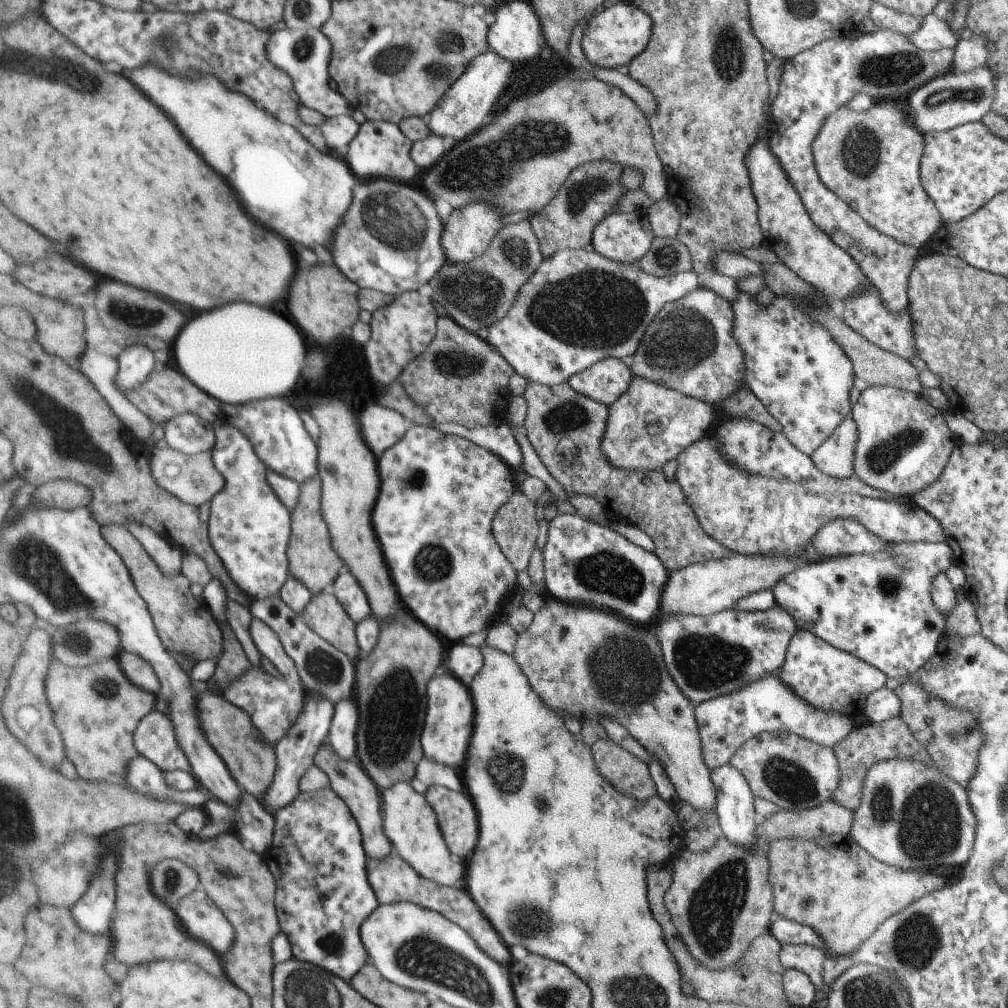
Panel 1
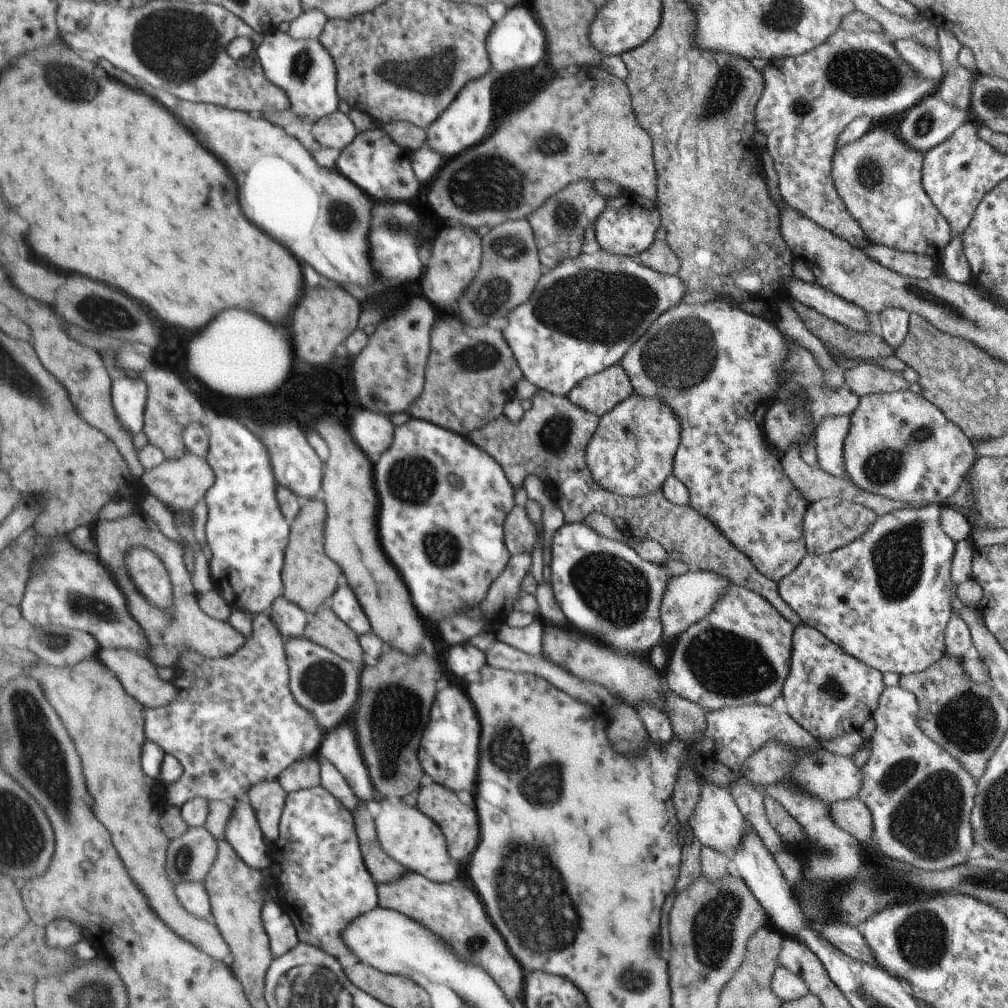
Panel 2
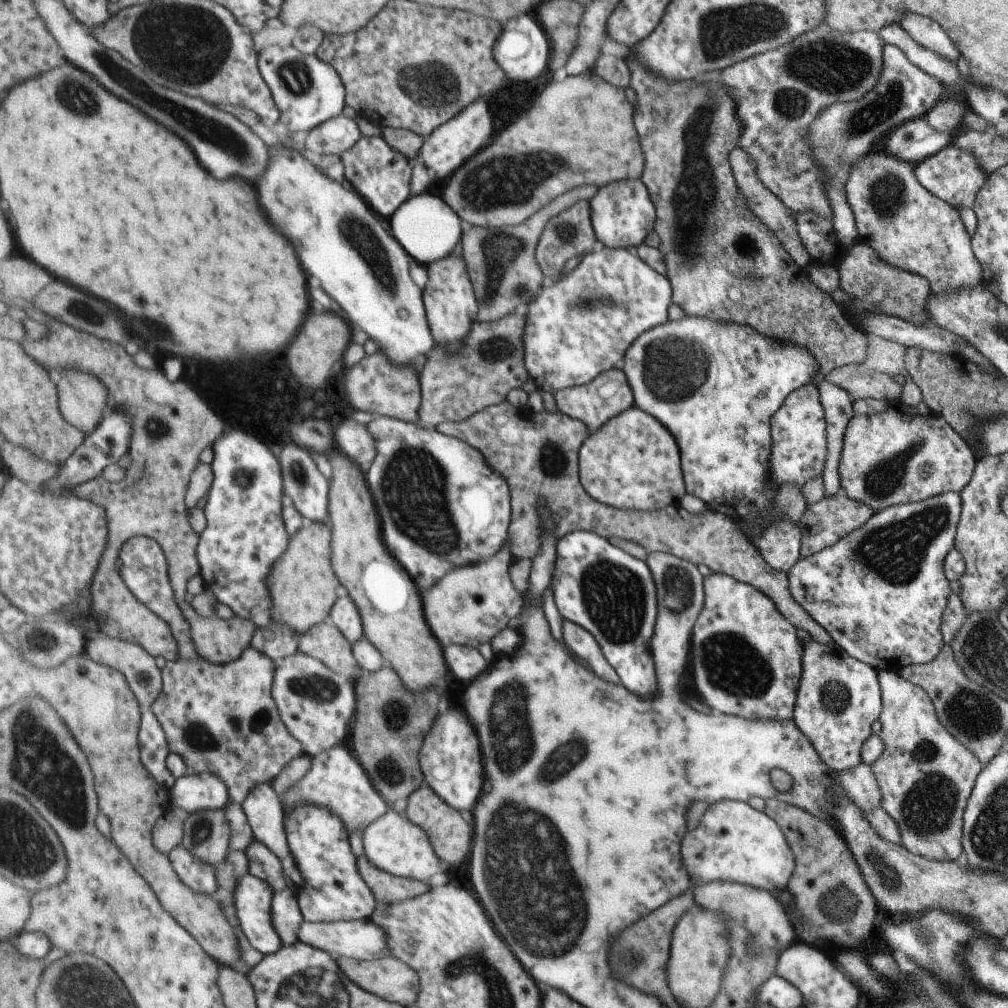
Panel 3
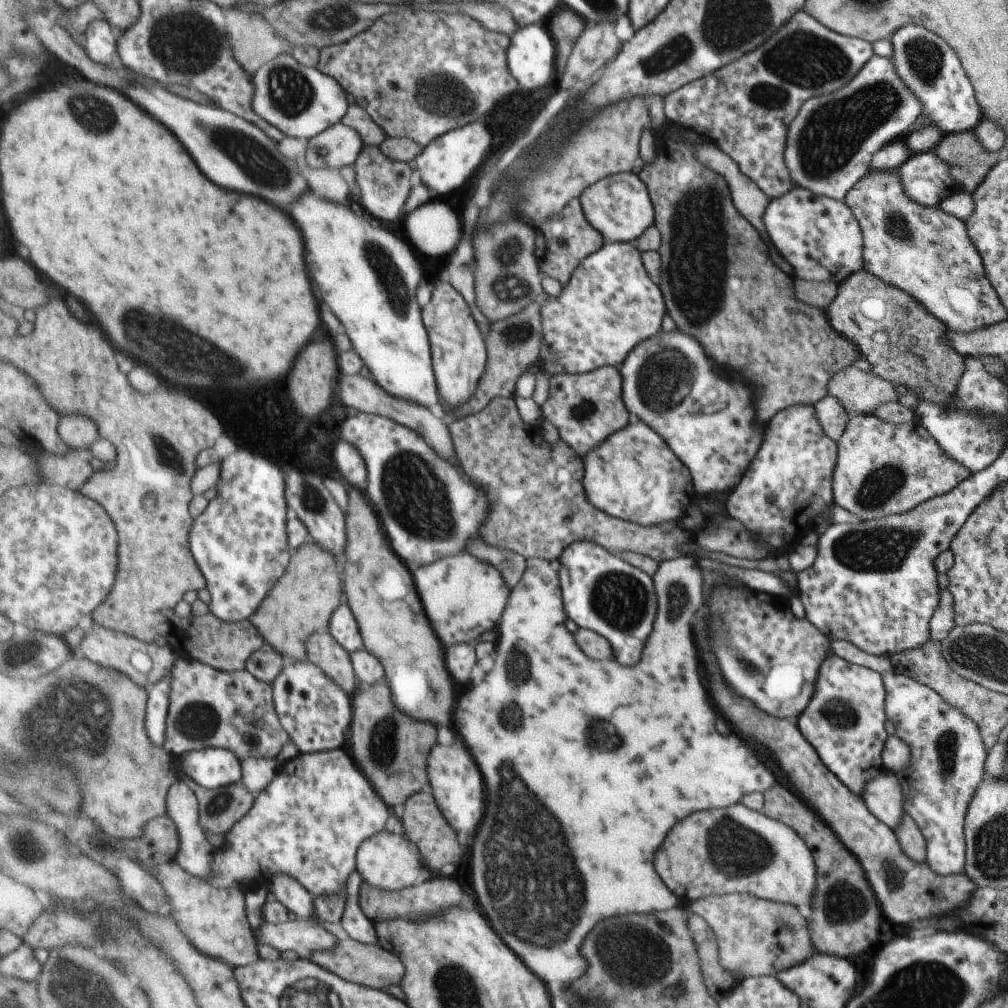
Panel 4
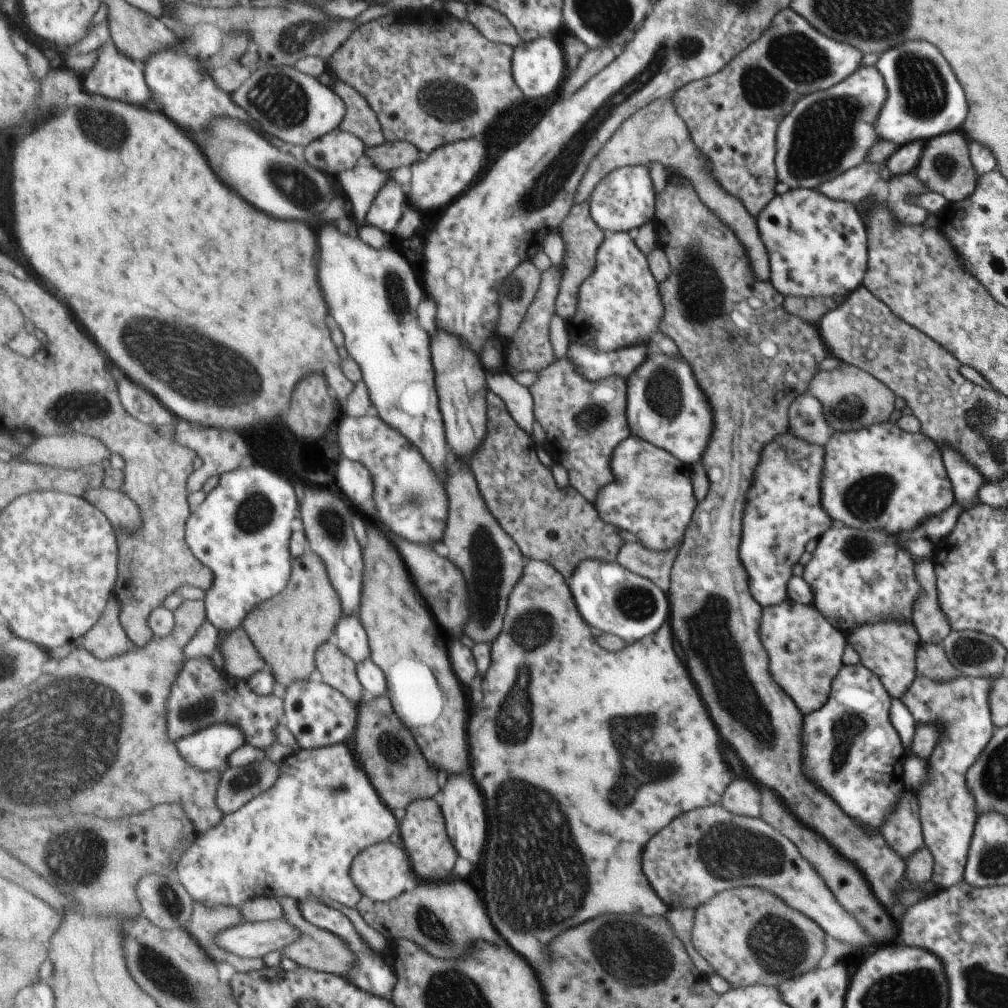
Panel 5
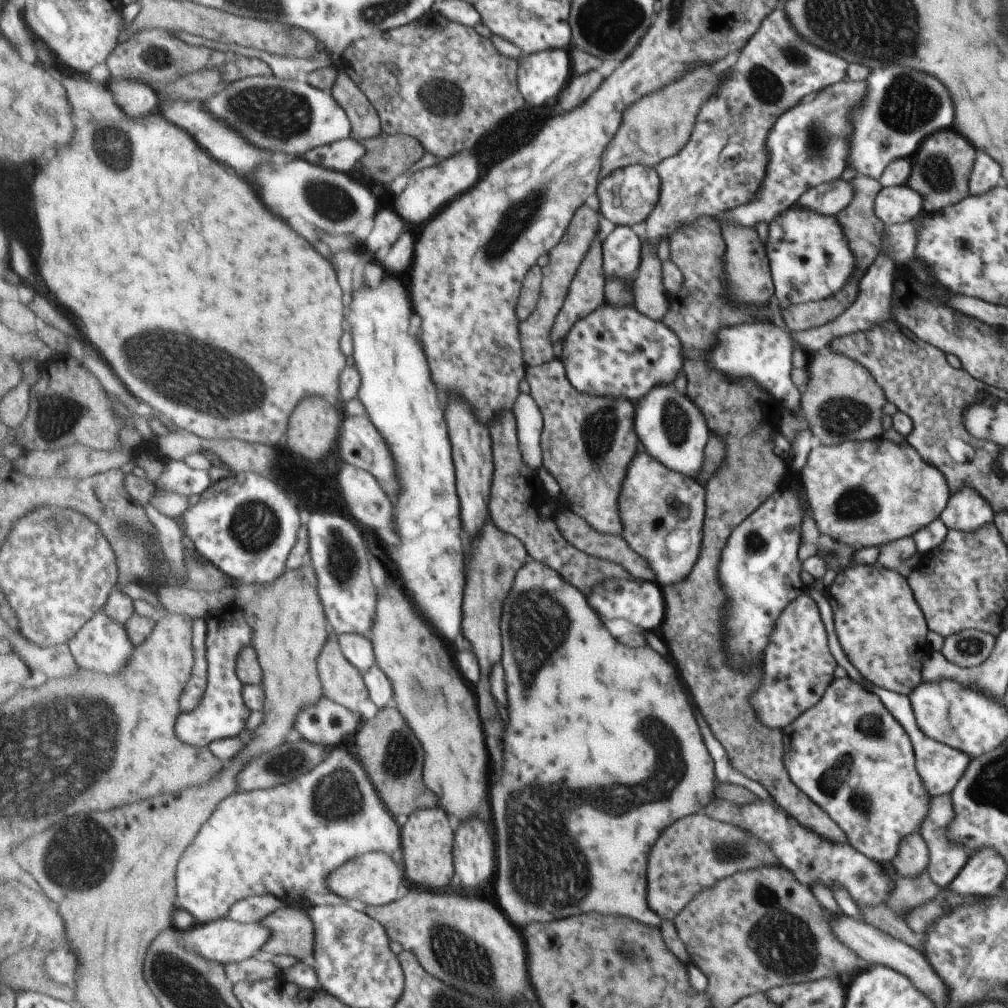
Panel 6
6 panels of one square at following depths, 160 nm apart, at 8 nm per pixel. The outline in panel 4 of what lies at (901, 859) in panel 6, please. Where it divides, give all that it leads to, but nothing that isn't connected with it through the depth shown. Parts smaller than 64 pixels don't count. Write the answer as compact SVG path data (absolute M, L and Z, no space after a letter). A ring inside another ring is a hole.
M881 771L873 780L867 782L865 790L860 794L866 809L876 819L892 828L898 825L902 810L903 794L900 784L893 773Z

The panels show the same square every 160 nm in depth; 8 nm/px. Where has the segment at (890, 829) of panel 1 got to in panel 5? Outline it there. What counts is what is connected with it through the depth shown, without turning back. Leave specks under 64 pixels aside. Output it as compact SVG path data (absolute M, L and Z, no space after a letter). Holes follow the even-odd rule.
M961 675L946 683L933 682L923 677L914 678L913 684L906 688L898 699L909 708L915 718L916 729L919 723L938 723L942 727L942 740L938 742L937 748L928 756L933 766L933 776L917 790L913 789L918 804L918 819L921 824L923 844L929 849L932 856L932 873L930 880L934 882L937 889L947 889L951 885L962 880L964 864L966 861L970 836L973 830L973 823L977 813L977 806L974 803L974 795L966 785L966 774L969 768L978 760L985 751L990 738L994 734L994 723L991 718L989 707L989 694L995 679L984 679L981 677L967 677Z

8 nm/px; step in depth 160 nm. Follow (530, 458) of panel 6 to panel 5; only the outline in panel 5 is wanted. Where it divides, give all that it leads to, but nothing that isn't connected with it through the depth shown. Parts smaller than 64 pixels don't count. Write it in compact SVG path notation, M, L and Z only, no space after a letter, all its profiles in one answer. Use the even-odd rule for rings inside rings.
M487 370L488 388L506 401L512 417L529 434L536 420L536 402L530 389L523 386L509 373L500 370Z

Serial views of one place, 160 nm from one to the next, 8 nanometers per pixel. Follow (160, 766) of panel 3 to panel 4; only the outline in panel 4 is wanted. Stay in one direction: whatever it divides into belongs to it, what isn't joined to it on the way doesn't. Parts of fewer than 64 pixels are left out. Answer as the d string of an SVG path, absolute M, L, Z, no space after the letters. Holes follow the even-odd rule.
M174 666L159 684L149 687L149 702L146 708L146 731L155 746L163 747L166 743L168 708L170 707L170 690Z

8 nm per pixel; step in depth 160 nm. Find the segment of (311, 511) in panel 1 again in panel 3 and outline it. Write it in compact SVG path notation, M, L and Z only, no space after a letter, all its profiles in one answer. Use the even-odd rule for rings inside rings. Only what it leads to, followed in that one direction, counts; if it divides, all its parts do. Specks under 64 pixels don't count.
M325 522L304 526L292 538L290 548L271 570L269 586L274 606L270 609L270 618L291 626L299 636L327 621L339 599L337 588L342 583L333 570L334 556L331 556L331 550L334 548L334 532L331 530L331 526Z

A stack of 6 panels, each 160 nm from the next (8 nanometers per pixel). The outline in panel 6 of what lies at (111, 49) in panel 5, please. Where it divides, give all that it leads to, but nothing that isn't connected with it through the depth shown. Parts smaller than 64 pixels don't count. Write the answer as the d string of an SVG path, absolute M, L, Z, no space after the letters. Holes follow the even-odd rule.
M110 77L104 85L118 107L131 118L147 116L149 112L157 112L160 108L161 100L158 99L156 91L143 82L137 82L136 79L118 81Z

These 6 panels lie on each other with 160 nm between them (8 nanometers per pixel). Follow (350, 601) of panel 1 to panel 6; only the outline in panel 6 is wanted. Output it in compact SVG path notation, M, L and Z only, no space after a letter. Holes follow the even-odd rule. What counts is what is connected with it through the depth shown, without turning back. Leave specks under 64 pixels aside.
M343 633L338 637L343 654L363 674L376 664L374 646L367 636L361 633Z

